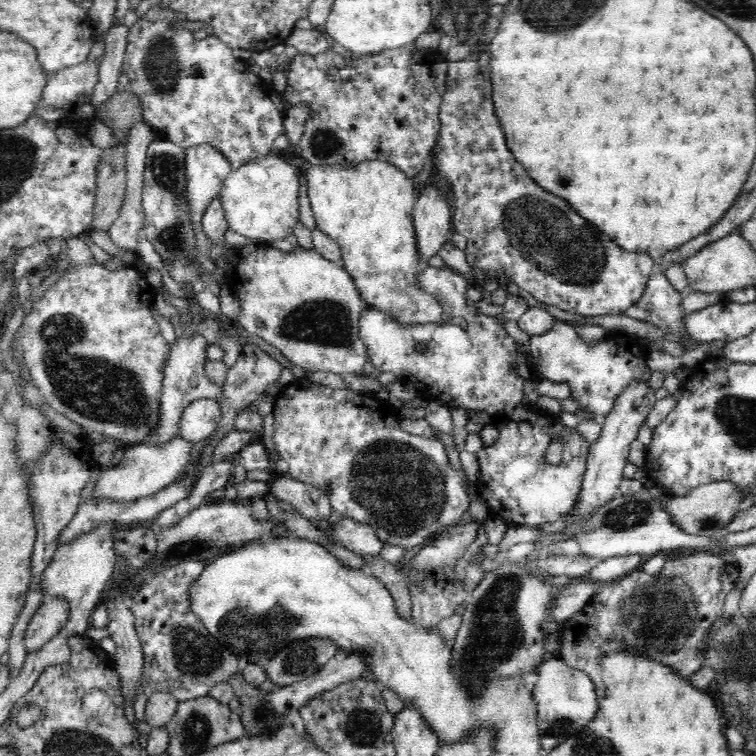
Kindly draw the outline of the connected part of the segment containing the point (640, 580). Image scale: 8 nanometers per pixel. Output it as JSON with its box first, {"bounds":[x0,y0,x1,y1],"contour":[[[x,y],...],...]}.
{"bounds":[556,550,740,698],"contour":[[[696,550],[692,556],[668,560],[666,566],[662,568],[662,572],[656,576],[636,570],[636,572],[624,576],[622,580],[598,584],[596,598],[590,604],[586,604],[580,612],[576,612],[562,626],[562,632],[556,632],[556,636],[560,638],[560,650],[556,656],[562,662],[566,662],[568,666],[588,672],[596,684],[596,694],[600,698],[604,698],[604,692],[600,692],[600,688],[606,686],[602,680],[602,670],[604,670],[602,660],[604,660],[604,656],[608,656],[608,652],[604,652],[602,646],[614,644],[618,648],[622,646],[622,652],[648,656],[664,666],[670,666],[678,676],[690,680],[690,676],[704,666],[704,660],[696,658],[698,650],[704,648],[704,644],[706,644],[704,638],[710,636],[714,622],[718,622],[718,616],[722,614],[722,606],[726,602],[726,596],[738,586],[738,578],[740,578],[738,574],[740,574],[740,568],[736,564],[724,562],[720,558],[720,554]]]}

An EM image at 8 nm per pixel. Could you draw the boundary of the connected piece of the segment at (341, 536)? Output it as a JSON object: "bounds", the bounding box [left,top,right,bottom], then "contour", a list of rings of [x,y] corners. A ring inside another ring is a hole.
{"bounds":[334,518,382,556],"contour":[[[342,518],[334,528],[334,544],[340,544],[360,556],[376,556],[382,548],[382,540],[378,538],[378,534],[368,528],[366,524],[358,524],[350,518]]]}

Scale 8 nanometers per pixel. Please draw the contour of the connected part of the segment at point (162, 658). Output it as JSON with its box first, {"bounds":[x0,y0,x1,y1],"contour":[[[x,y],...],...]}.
{"bounds":[130,562,238,700],"contour":[[[184,562],[176,568],[166,570],[164,574],[156,574],[154,580],[144,584],[132,598],[130,608],[136,616],[136,632],[142,642],[144,650],[144,670],[142,670],[142,684],[140,690],[144,696],[150,694],[164,694],[168,692],[174,700],[196,700],[200,696],[210,696],[210,688],[218,682],[228,682],[232,676],[238,674],[238,656],[230,652],[212,632],[206,628],[204,620],[196,616],[192,608],[192,588],[200,584],[200,576],[206,570],[206,562]]]}

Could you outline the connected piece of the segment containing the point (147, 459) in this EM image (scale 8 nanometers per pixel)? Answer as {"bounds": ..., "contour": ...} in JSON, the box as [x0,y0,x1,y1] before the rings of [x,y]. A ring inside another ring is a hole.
{"bounds":[94,438,194,500],"contour":[[[172,438],[164,446],[154,444],[140,444],[126,450],[122,462],[118,466],[112,466],[112,470],[104,470],[104,474],[98,478],[94,498],[112,498],[112,500],[134,500],[158,494],[172,482],[180,480],[180,474],[190,472],[190,458],[192,458],[194,444],[184,438]]]}

